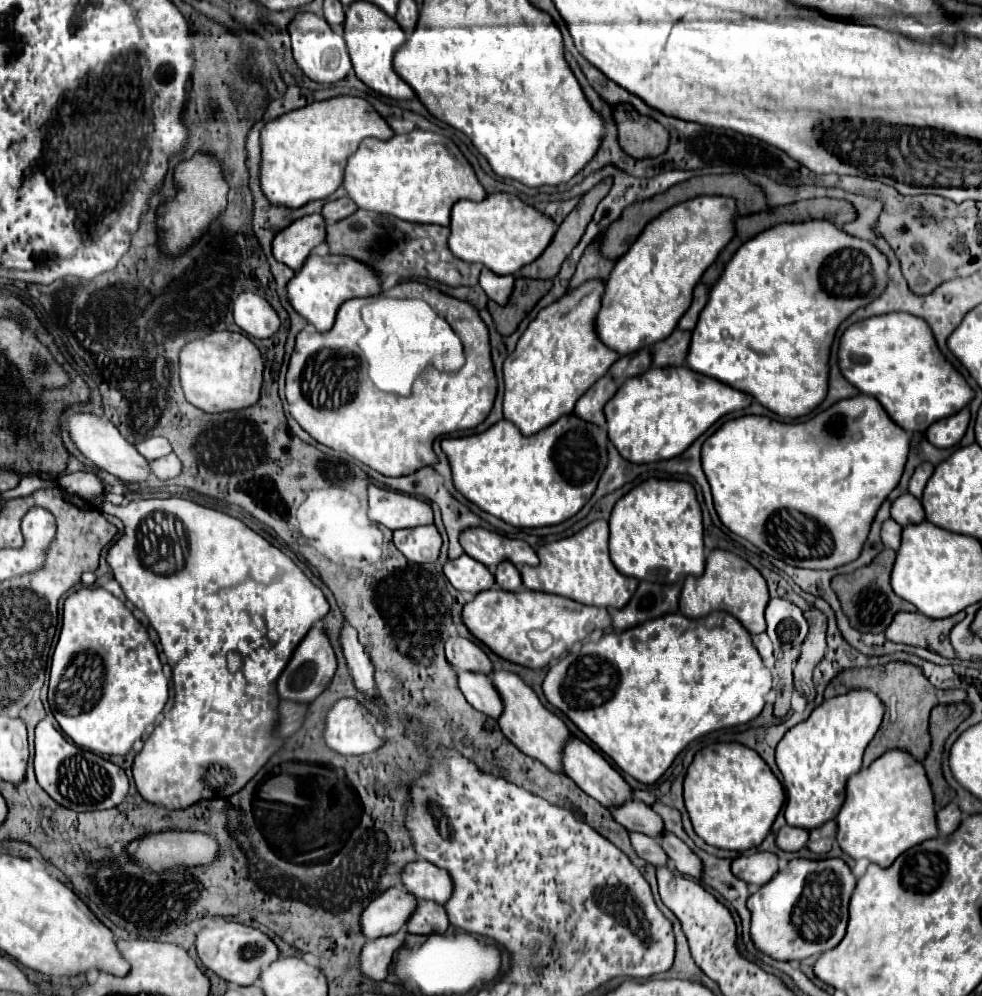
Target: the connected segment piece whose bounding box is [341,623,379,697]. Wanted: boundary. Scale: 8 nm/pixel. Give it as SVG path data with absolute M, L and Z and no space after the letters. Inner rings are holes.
M345 623L343 631L341 631L341 645L343 645L347 667L349 667L351 675L353 675L353 679L355 679L357 689L363 691L367 697L379 695L375 679L373 679L373 667L369 663L367 651L359 643L357 631L349 623Z

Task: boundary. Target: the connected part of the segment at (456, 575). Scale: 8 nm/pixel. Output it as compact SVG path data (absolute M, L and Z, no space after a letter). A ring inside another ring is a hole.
M465 553L453 561L447 561L443 571L445 571L445 577L449 579L449 583L457 591L481 593L485 589L491 589L495 583L489 569Z

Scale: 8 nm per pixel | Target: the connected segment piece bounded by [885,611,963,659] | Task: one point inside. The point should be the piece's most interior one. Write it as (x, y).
(915, 629)

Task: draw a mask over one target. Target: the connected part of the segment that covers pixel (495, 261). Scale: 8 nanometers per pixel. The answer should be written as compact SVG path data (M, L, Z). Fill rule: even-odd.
M493 193L493 195L489 195L481 203L463 199L463 201L457 201L453 205L449 249L455 253L455 257L459 257L463 261L483 263L485 267L489 267L493 273L499 273L499 275L513 275L523 265L535 261L547 249L547 245L551 243L551 239L555 235L555 229L557 229L557 225L555 225L555 221L551 217L547 217L545 213L541 213L535 207L527 205L517 195L511 195L511 193Z

